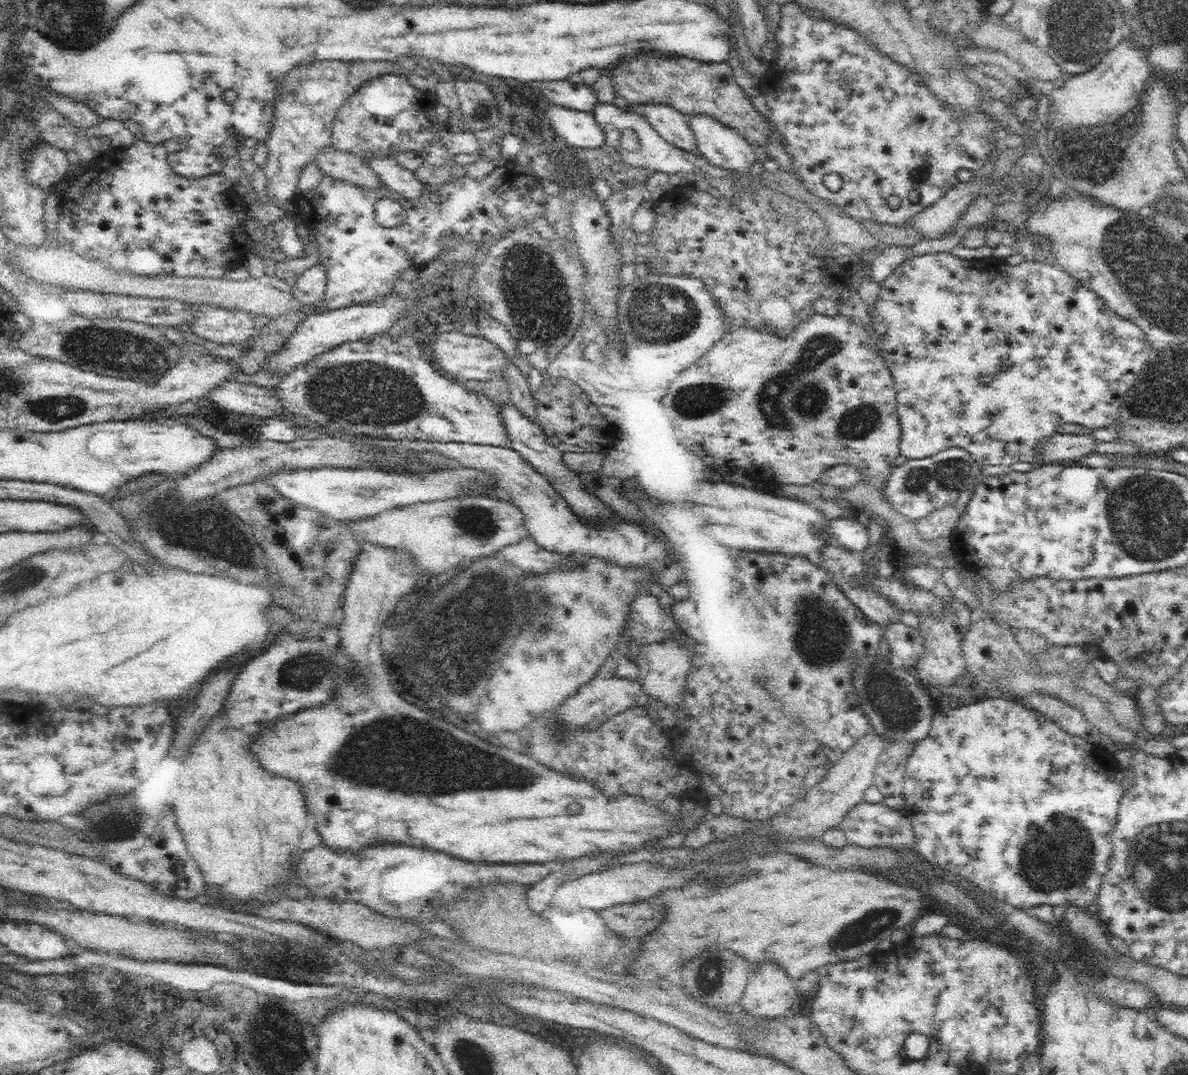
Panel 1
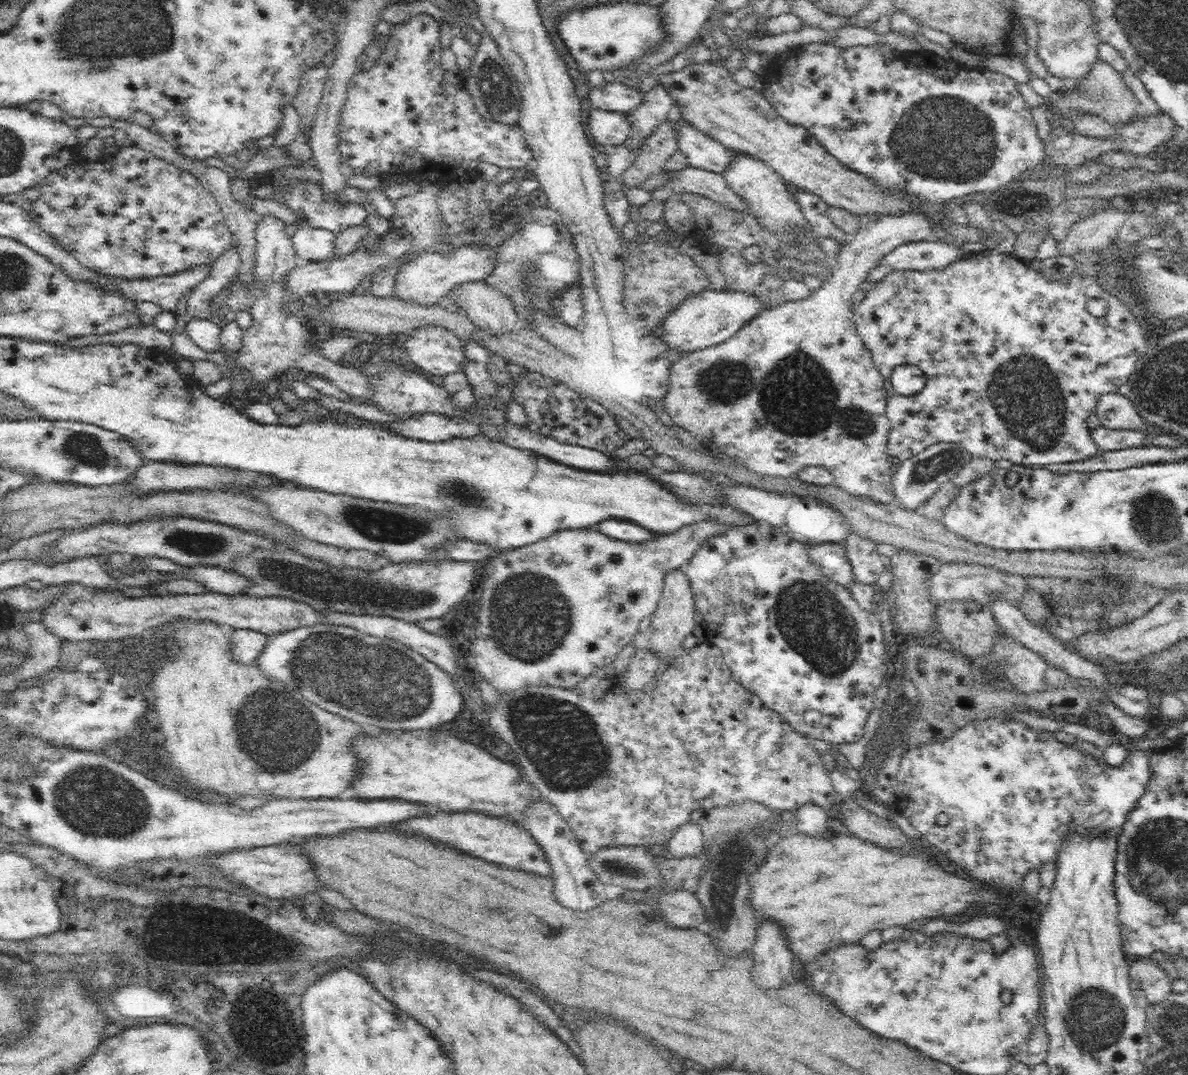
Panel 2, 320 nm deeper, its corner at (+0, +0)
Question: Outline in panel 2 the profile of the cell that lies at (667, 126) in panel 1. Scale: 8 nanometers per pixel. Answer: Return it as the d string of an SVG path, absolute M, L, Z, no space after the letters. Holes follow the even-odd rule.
M670 120L668 124L675 133L676 150L686 156L687 167L720 174L725 170L729 155L724 145L684 120Z

